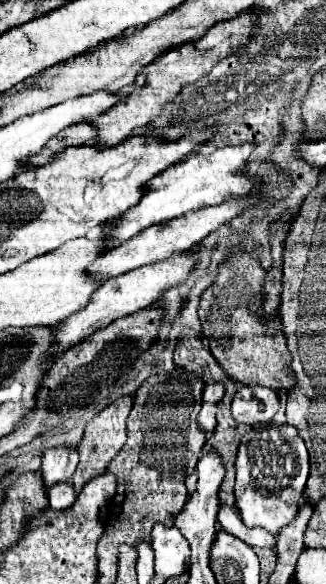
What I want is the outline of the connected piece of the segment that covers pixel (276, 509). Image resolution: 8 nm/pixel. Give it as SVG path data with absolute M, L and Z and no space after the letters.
M269 421L255 425L239 445L235 467L235 499L243 523L247 527L261 527L277 537L295 519L309 477L309 453L303 439L289 423Z

